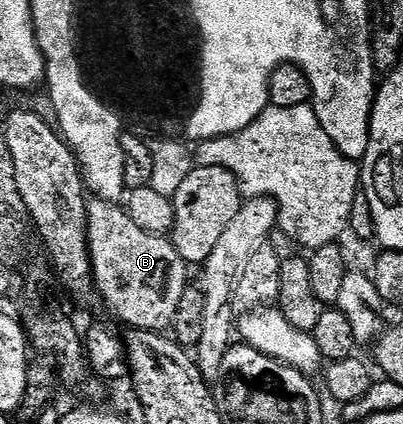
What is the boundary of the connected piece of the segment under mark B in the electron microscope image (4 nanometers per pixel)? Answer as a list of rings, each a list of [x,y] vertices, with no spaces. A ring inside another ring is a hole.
[[[97,199],[88,205],[88,238],[97,292],[114,308],[115,315],[127,321],[130,329],[167,332],[176,319],[181,295],[190,283],[190,267],[171,238],[136,227],[125,208]]]

